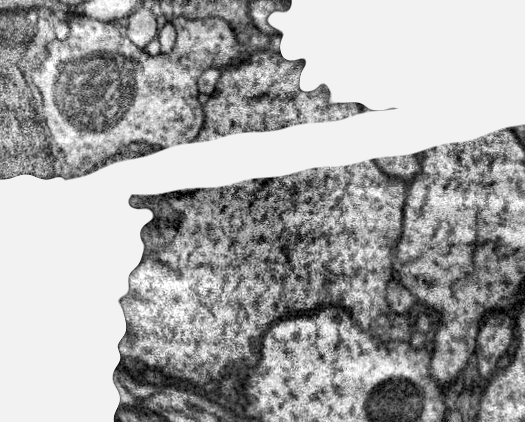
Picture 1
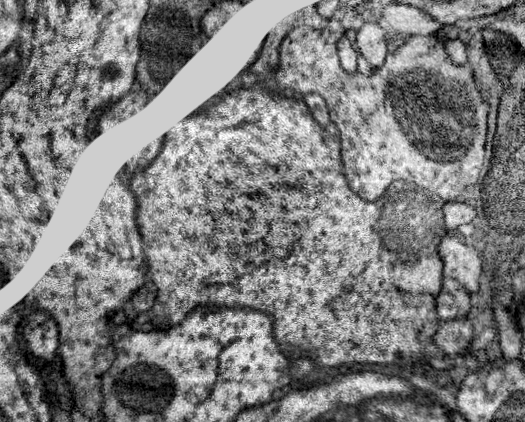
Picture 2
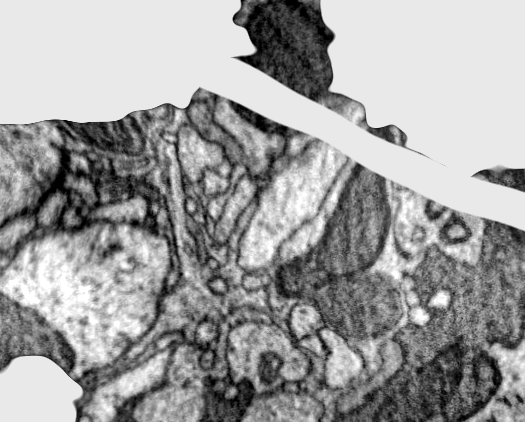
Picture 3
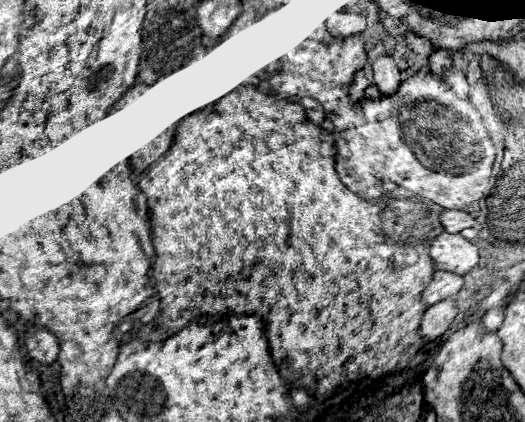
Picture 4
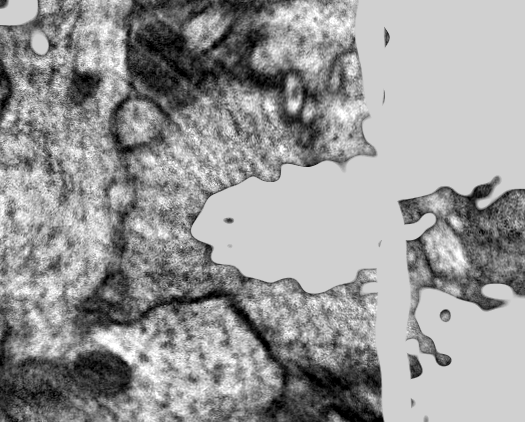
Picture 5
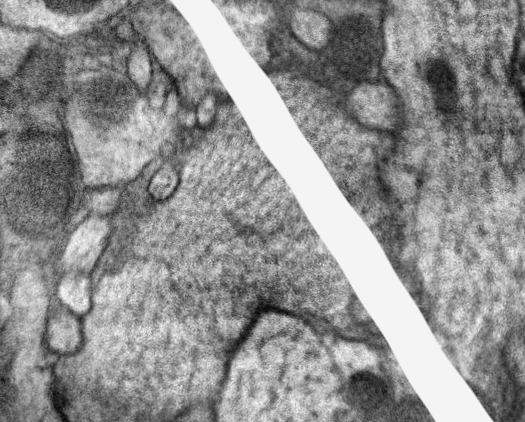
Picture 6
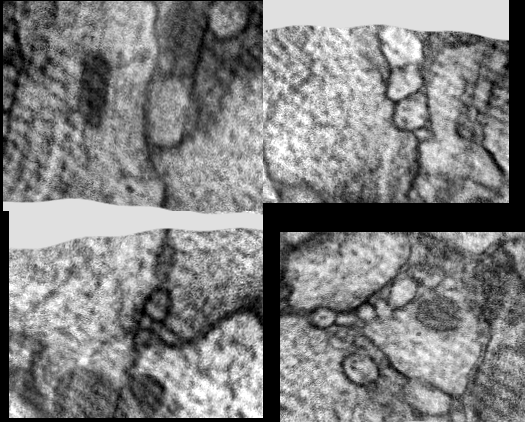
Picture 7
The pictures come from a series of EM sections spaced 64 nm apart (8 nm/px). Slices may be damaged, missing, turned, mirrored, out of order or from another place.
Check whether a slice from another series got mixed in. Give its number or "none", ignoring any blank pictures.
3

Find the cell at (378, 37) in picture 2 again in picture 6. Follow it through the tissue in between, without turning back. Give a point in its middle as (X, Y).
(139, 65)

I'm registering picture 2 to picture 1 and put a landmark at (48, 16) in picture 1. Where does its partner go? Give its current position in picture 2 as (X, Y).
(475, 34)

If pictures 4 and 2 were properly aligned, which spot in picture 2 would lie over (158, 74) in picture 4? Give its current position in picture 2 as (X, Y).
(156, 82)

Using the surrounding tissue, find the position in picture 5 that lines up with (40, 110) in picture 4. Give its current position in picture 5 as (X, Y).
(38, 109)

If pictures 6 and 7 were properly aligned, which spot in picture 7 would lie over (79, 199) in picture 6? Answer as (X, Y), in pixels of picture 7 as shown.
(467, 407)

